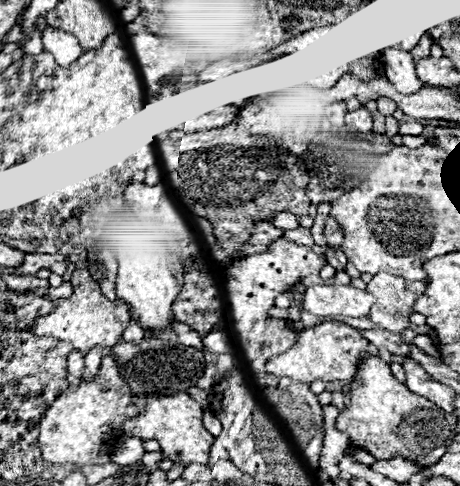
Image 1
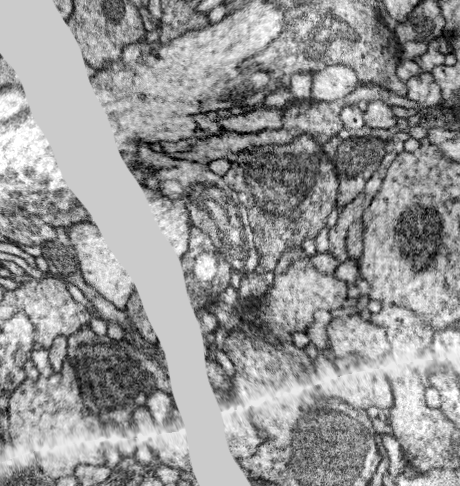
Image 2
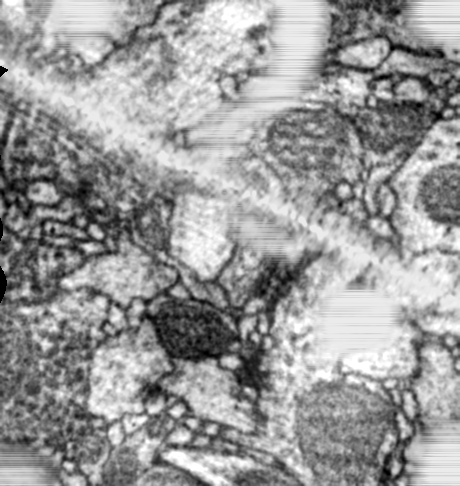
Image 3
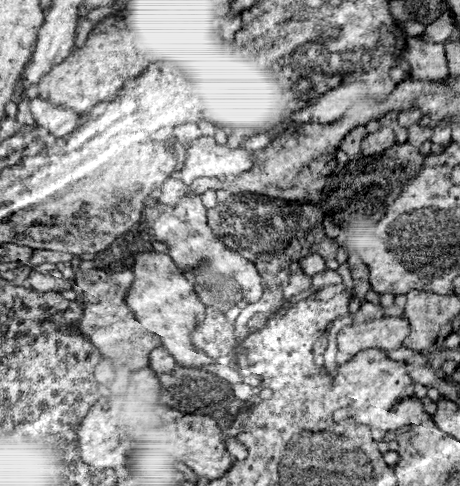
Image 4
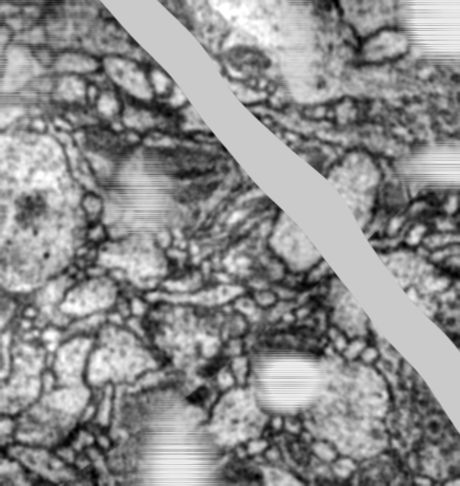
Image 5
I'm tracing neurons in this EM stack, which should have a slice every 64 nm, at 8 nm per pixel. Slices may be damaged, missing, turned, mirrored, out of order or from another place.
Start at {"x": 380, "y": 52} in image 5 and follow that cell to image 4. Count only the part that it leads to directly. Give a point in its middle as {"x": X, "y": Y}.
{"x": 62, "y": 121}

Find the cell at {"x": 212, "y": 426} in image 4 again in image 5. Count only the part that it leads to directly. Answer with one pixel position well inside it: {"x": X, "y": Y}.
{"x": 238, "y": 416}

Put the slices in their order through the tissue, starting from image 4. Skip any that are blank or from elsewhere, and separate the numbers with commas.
4, 1, 3, 2, 5

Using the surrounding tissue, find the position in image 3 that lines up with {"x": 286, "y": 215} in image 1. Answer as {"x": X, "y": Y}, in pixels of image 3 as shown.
{"x": 342, "y": 182}

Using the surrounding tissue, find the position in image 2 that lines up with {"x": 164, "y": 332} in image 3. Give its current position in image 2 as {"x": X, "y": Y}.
{"x": 89, "y": 380}

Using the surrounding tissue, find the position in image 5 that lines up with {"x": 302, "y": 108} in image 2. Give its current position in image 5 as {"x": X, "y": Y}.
{"x": 164, "y": 107}

